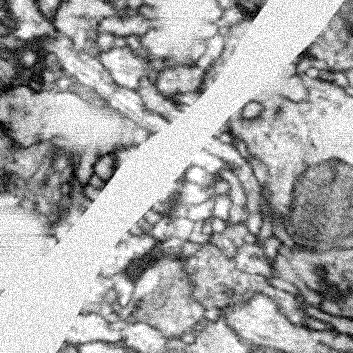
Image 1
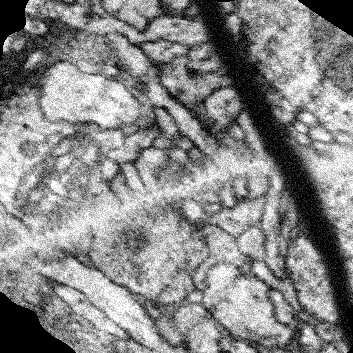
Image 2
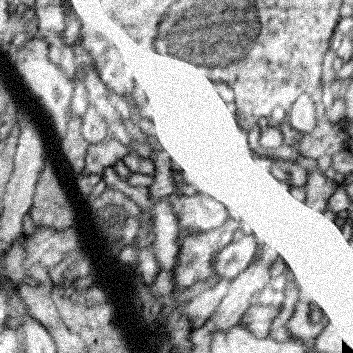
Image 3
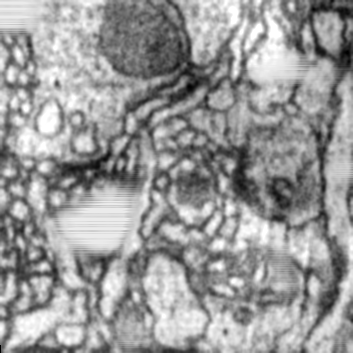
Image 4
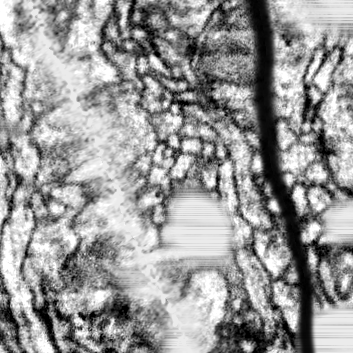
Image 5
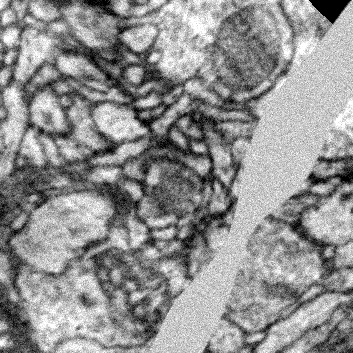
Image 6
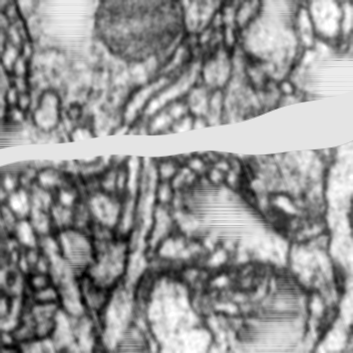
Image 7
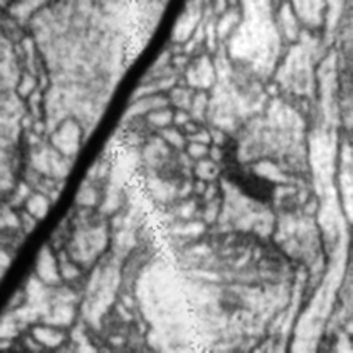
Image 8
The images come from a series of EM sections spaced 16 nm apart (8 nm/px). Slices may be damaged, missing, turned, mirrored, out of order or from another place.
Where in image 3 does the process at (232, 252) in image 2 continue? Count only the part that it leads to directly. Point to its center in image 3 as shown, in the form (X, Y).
(73, 149)

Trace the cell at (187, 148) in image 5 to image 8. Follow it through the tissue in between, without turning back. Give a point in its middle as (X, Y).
(161, 118)

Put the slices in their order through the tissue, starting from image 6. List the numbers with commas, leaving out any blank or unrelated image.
6, 3, 2, 4, 7, 8, 1, 5

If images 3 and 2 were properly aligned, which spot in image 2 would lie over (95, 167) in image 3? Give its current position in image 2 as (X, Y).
(224, 216)

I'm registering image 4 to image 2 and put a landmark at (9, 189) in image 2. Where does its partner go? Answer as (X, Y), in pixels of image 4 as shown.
(287, 309)

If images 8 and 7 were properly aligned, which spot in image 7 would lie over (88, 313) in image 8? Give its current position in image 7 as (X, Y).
(106, 341)

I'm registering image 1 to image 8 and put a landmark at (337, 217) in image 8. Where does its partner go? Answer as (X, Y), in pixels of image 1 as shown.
(92, 336)

